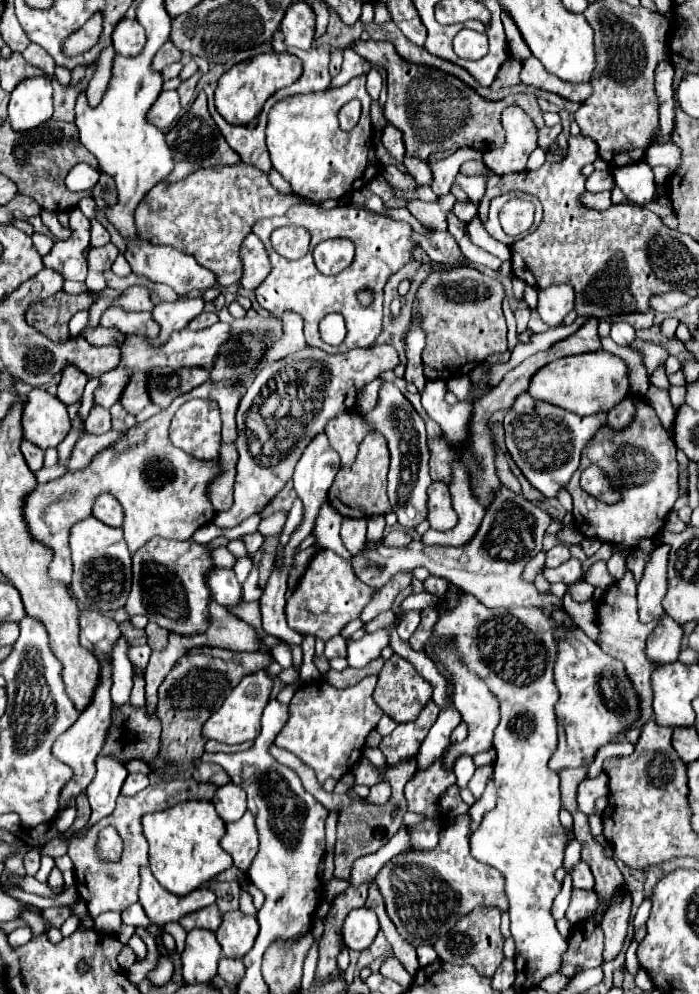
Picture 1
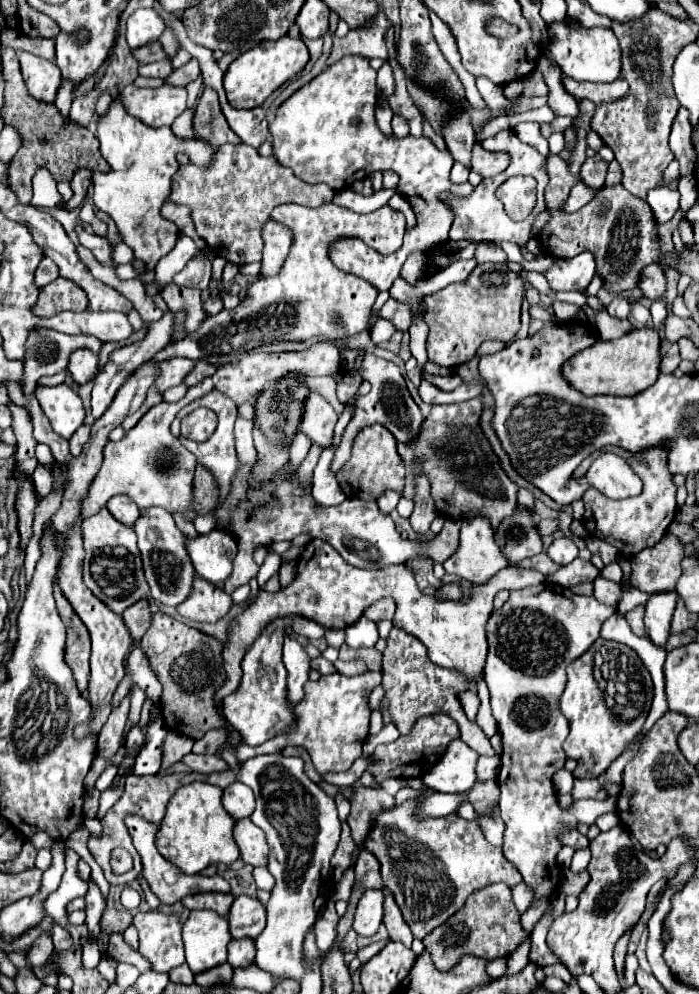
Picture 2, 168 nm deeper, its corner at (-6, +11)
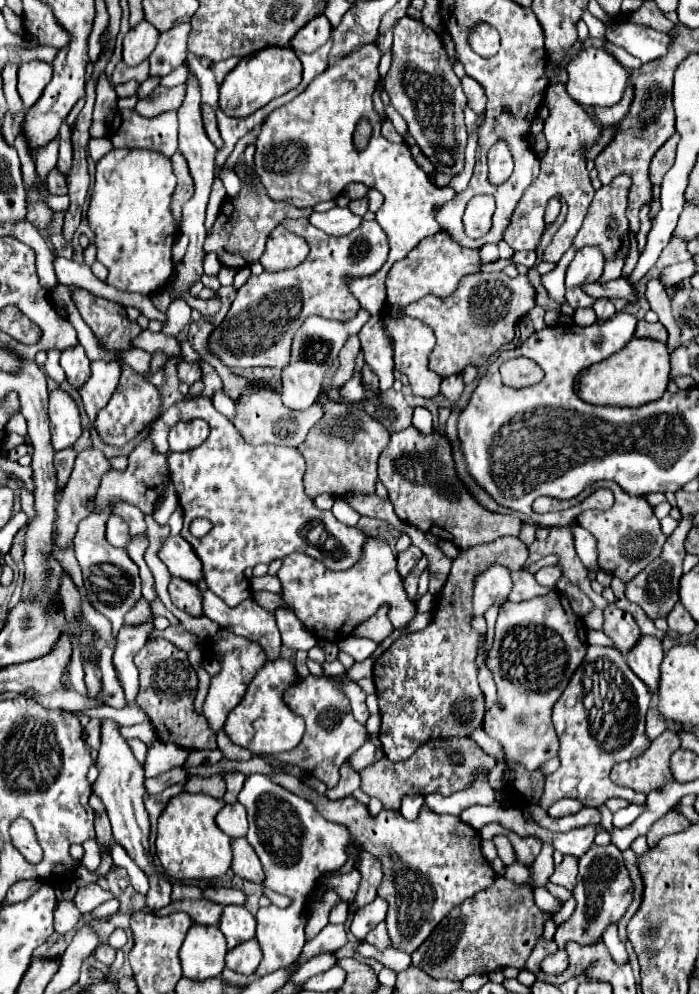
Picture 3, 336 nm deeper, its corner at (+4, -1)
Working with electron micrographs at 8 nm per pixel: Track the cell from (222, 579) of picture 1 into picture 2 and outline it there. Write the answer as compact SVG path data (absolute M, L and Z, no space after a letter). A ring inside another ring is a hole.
M212 530L206 536L188 538L186 550L194 562L196 574L212 584L220 584L226 582L232 574L238 544L232 532Z

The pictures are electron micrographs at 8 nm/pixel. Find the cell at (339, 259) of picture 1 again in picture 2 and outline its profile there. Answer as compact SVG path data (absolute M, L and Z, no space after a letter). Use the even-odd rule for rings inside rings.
M342 58L342 62L326 68L280 104L276 118L270 124L270 134L274 158L282 166L292 168L304 182L324 182L332 190L342 190L356 180L368 178L372 172L394 170L400 176L398 184L408 186L402 194L414 208L418 224L416 228L406 230L404 244L398 252L383 256L357 238L340 238L330 248L330 260L334 266L368 280L378 290L388 290L398 278L410 252L426 252L448 240L454 210L440 200L440 194L450 192L452 196L468 198L474 192L474 186L450 182L454 158L448 150L438 150L430 138L386 138L376 126L376 104L376 70L370 68L366 58Z

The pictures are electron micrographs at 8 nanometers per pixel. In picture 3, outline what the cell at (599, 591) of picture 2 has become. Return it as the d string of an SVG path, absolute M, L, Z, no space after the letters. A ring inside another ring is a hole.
M610 604L604 610L604 634L614 642L614 646L626 654L630 652L636 642L642 638L642 632L636 624L636 620L632 618L632 614L622 612L616 608L616 604Z

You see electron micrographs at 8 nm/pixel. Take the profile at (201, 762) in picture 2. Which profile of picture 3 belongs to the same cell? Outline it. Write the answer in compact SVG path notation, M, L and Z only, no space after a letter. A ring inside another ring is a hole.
M176 768L176 770L168 770L168 772L164 772L160 776L154 776L154 778L146 778L144 788L146 788L146 794L158 794L164 788L168 788L168 786L180 782L180 780L186 780L186 778L188 776L186 776L184 768Z

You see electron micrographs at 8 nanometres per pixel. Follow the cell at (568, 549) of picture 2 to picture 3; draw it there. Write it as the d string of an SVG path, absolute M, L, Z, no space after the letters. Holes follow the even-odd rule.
M546 566L546 568L540 568L534 578L540 586L546 586L546 588L554 588L558 578L562 576L562 568L560 566Z

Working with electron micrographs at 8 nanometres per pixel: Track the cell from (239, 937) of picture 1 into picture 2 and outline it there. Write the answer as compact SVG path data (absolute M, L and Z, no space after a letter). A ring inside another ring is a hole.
M238 896L230 908L230 934L236 940L252 938L256 940L266 926L266 908L258 898Z

